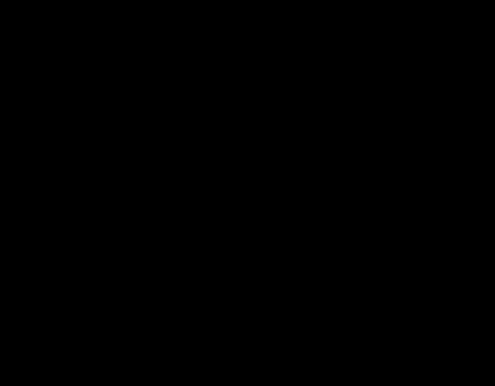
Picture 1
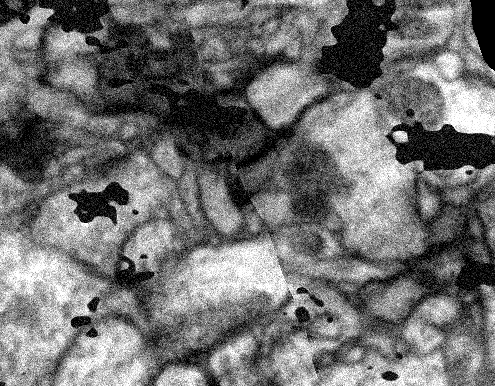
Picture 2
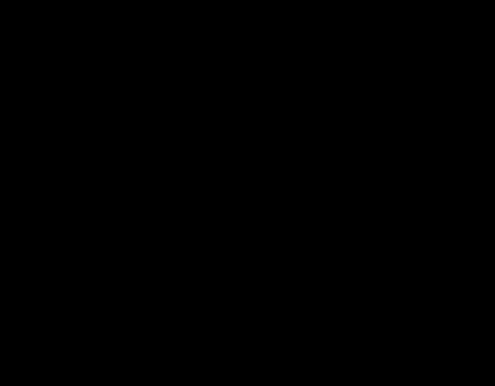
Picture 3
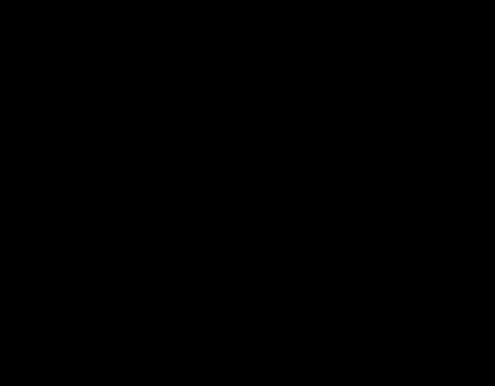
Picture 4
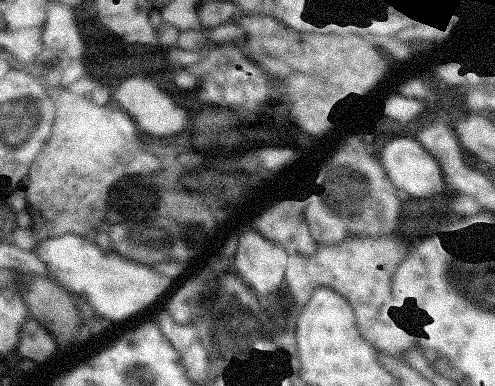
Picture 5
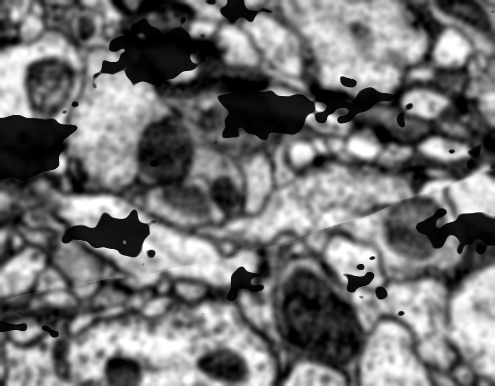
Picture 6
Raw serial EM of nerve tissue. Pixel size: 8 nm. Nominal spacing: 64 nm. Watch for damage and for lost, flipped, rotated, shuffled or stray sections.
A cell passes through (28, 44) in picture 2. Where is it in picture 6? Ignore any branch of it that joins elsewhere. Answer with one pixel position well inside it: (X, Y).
(452, 50)

